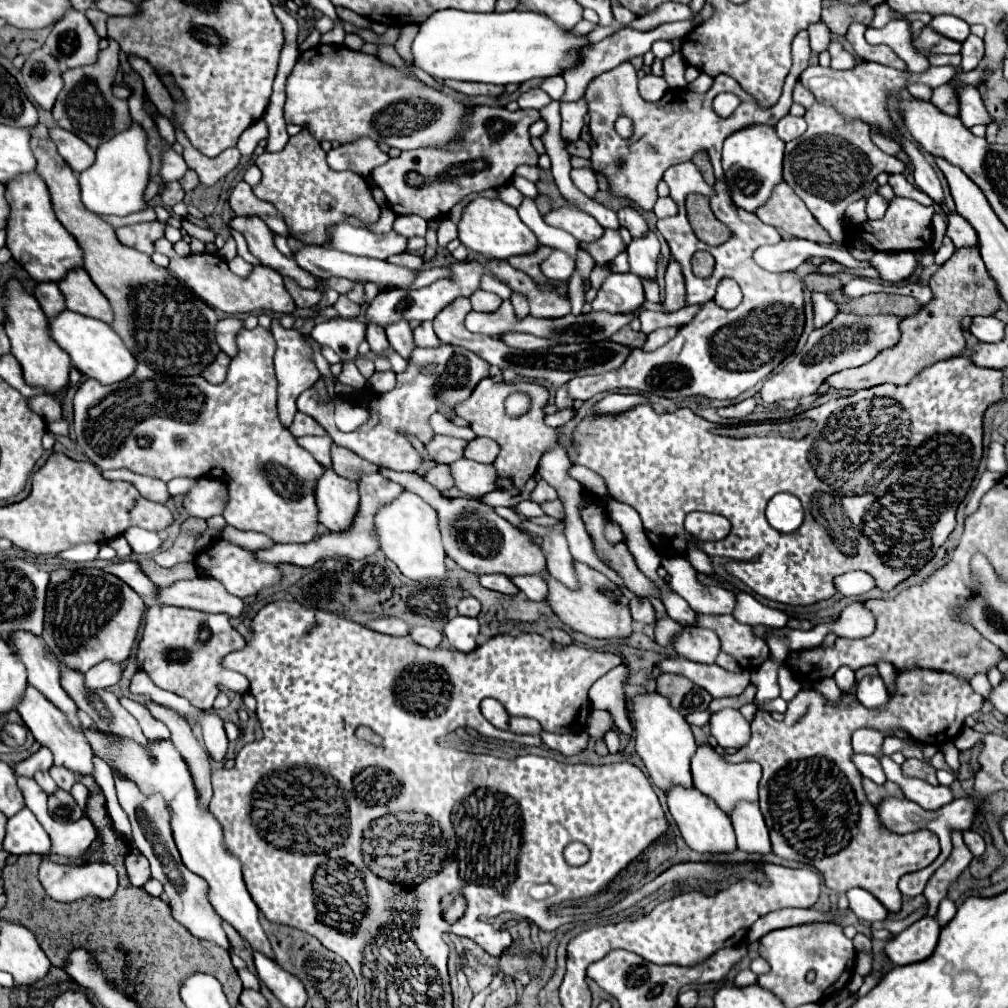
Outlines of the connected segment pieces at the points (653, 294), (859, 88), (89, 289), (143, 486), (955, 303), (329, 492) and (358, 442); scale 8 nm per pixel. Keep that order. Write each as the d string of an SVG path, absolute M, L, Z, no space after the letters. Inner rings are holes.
M642 280L645 298L654 303L660 303L660 290L656 280Z
M864 62L852 70L830 70L830 68L822 68L822 66L808 66L802 76L800 82L816 96L816 100L826 100L830 102L838 112L842 112L848 118L860 118L864 122L868 122L870 126L878 128L884 134L892 134L896 132L894 124L888 118L886 112L886 98L892 90L902 90L906 88L908 82L924 82L932 88L938 88L942 84L946 84L948 80L952 80L952 72L956 72L956 66L930 66L926 72L922 74L912 74L912 72L900 72L882 64L874 64L874 62Z
M80 266L72 268L70 276L64 276L64 280L60 280L58 286L66 298L68 310L78 312L82 316L102 320L106 324L112 324L114 314L112 314L110 302L96 288L96 284L90 280L90 276L88 276L88 272L84 272L84 268L80 268Z
M106 470L102 472L104 478L110 478L110 480L126 480L130 484L136 486L136 490L146 496L148 500L152 502L160 502L160 504L166 504L166 500L170 498L168 496L168 490L166 490L166 484L158 478L150 478L150 476L142 476L142 474L134 474L130 470Z
M960 248L954 252L954 256L940 266L940 270L932 276L930 280L930 290L932 290L932 300L920 310L916 316L910 316L902 320L900 330L902 338L896 346L882 350L872 362L850 368L850 370L840 370L832 376L828 376L826 384L830 388L850 388L850 390L862 390L862 388L872 388L878 384L908 384L912 376L916 376L922 368L946 360L950 356L958 356L966 342L960 330L962 318L964 316L990 316L1000 308L1000 294L990 278L978 248Z
M332 468L316 484L318 522L328 530L346 530L358 510L358 488L354 480L338 476Z
M442 344L438 348L416 348L412 352L412 356L408 358L408 366L404 372L396 374L396 386L390 392L372 392L372 390L364 390L364 396L352 396L350 400L356 402L360 406L364 406L370 412L370 420L366 424L362 424L360 428L356 428L354 432L346 434L340 432L334 424L334 398L322 400L320 394L316 392L316 388L308 388L304 390L304 394L298 396L298 410L312 416L318 424L322 424L328 432L328 436L344 448L350 448L352 452L356 452L358 456L372 460L376 466L384 466L384 468L392 468L392 470L410 470L416 472L420 468L420 464L424 462L422 458L422 448L416 448L410 442L410 436L414 436L420 446L426 444L428 440L432 440L436 434L430 428L428 420L434 412L438 412L440 404L446 404L454 410L456 404L464 402L470 394L472 388L476 388L476 384L488 376L488 364L476 356L470 350L458 348L458 346L448 346ZM424 366L432 366L434 372L432 374L424 374L422 368Z

